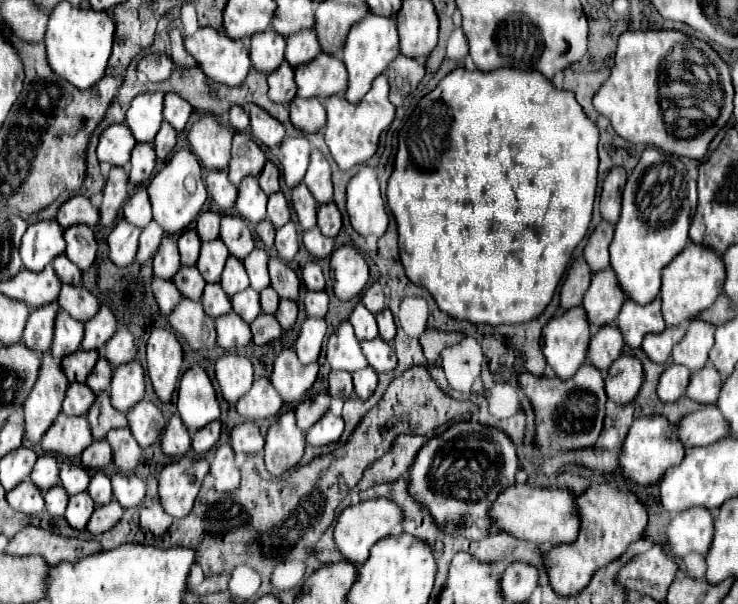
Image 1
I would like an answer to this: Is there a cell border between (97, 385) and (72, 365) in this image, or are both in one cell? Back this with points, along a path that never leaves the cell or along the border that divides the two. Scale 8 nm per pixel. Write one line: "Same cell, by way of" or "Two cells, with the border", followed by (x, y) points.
Two cells, with the border (86, 382), (88, 380), (88, 377), (90, 376), (90, 373), (92, 373), (92, 371), (95, 369), (99, 357), (98, 350)

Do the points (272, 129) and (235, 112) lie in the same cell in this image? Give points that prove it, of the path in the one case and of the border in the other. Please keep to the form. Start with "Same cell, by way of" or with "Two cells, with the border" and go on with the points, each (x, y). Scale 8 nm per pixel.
Two cells, with the border (246, 107), (248, 115), (250, 116), (250, 128), (248, 132)

